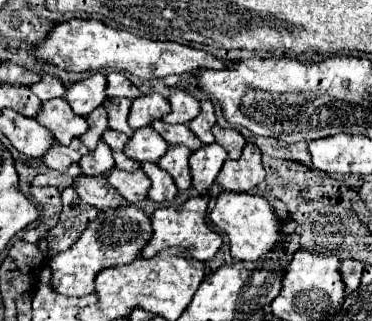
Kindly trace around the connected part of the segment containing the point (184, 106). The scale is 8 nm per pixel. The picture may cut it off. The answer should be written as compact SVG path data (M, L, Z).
M175 90L169 102L171 102L171 114L163 118L167 124L187 124L199 114L199 102L185 90Z

